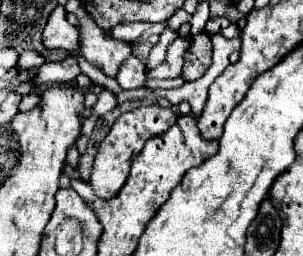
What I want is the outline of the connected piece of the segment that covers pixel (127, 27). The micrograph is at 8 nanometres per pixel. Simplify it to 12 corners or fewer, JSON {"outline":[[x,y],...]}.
{"outline":[[118,23],[110,29],[114,39],[134,43],[150,23]]}

